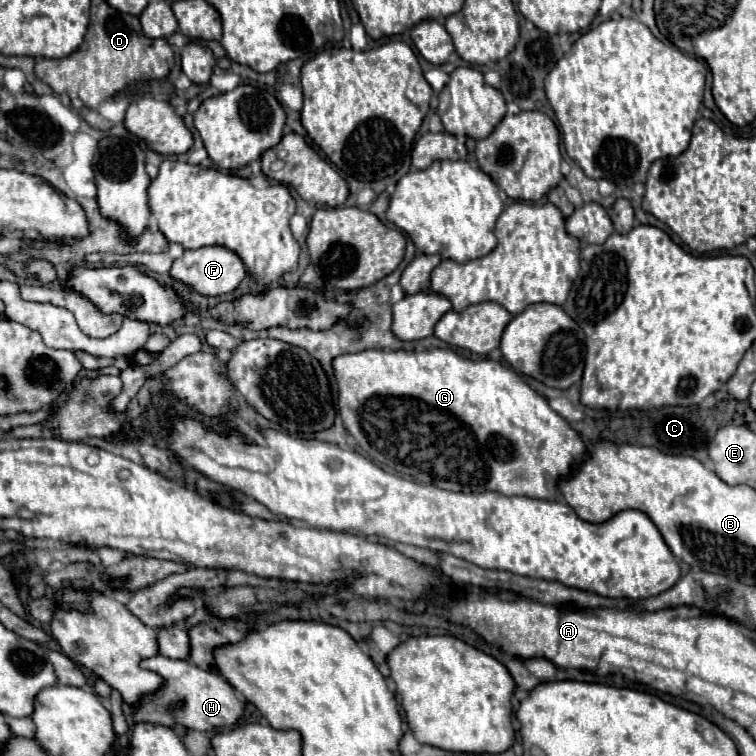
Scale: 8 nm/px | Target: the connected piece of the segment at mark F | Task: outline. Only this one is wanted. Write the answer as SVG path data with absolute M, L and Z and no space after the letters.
M204 246L204 248L196 248L196 250L186 250L182 258L174 260L170 274L178 282L192 286L196 292L200 292L204 296L220 296L220 294L232 292L244 280L246 266L236 252L232 252L224 246Z

